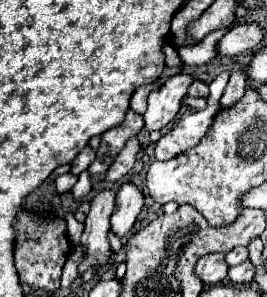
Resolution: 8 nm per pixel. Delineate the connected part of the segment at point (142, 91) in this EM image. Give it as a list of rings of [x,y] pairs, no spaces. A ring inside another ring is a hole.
[[[158,80],[150,83],[150,85],[142,85],[142,87],[138,87],[138,91],[134,91],[134,95],[132,95],[130,107],[132,107],[134,111],[138,111],[138,113],[144,113],[144,111],[146,111],[146,97],[148,97],[148,93],[158,89],[158,87]]]

